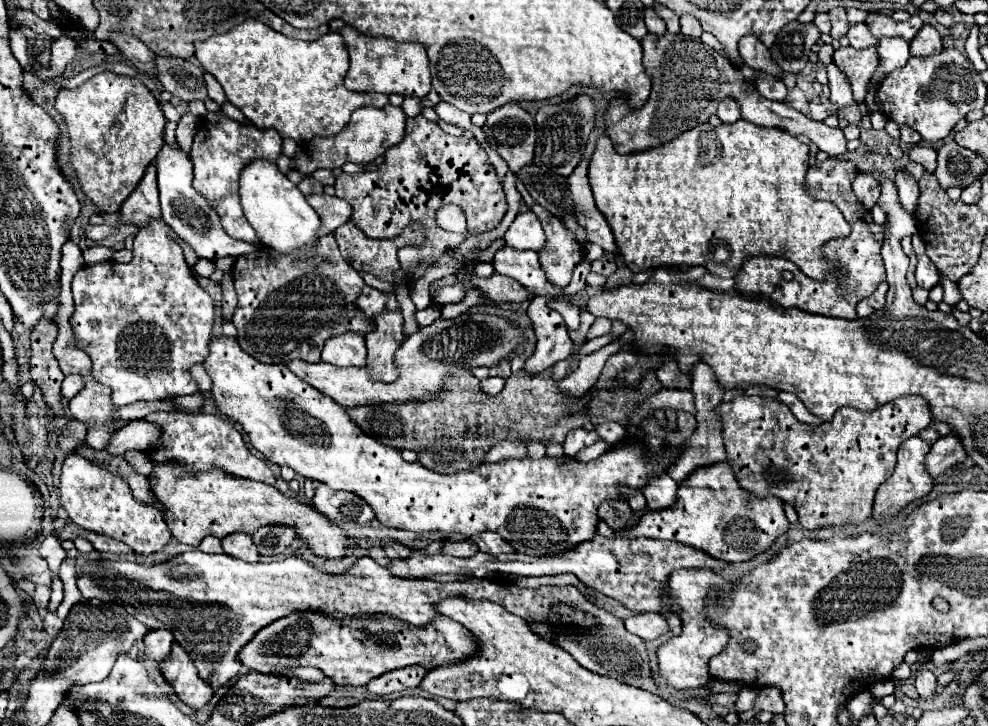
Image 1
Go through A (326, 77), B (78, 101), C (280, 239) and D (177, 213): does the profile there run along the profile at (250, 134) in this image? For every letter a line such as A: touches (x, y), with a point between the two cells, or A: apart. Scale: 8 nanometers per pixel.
A: touches (267, 128)
B: apart
C: touches (239, 196)
D: touches (213, 208)

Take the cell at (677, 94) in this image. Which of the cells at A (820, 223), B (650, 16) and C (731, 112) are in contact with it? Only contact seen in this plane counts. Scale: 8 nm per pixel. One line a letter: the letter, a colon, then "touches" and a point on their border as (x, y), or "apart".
A: touches (669, 140)
B: touches (657, 34)
C: touches (735, 101)

